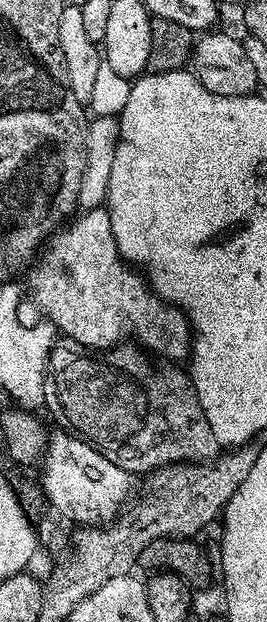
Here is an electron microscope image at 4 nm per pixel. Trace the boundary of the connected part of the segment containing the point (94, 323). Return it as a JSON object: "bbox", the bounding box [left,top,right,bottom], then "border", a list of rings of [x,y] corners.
{"bbox":[28,206,191,362],"border":[[[93,206],[85,210],[85,213],[83,212],[76,218],[70,219],[64,227],[49,237],[39,259],[32,265],[28,276],[30,275],[29,296],[33,299],[34,310],[42,312],[45,315],[42,317],[48,318],[60,335],[62,332],[63,335],[70,336],[70,338],[65,338],[82,349],[108,350],[116,348],[122,342],[133,338],[129,336],[137,335],[142,340],[140,343],[150,353],[158,352],[159,355],[173,360],[169,362],[184,361],[191,352],[191,321],[189,317],[177,305],[161,299],[149,287],[144,275],[118,254],[115,246],[115,234],[111,234],[109,213],[104,207]]]}

